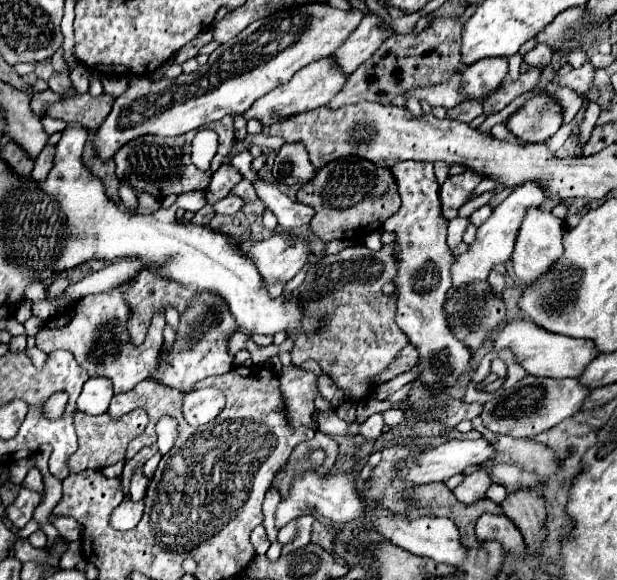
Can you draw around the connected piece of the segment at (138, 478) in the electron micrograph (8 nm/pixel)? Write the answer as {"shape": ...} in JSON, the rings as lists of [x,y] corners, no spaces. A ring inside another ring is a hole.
{"shape":[[[138,468],[134,474],[132,474],[132,480],[130,480],[130,496],[132,500],[140,500],[144,496],[144,490],[148,486],[148,478],[144,476],[142,468]]]}

